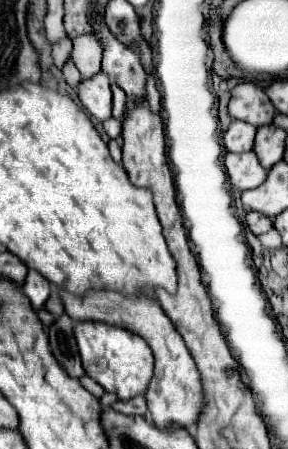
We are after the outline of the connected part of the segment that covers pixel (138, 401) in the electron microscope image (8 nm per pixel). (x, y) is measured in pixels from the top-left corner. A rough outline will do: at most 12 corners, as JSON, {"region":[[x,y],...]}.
{"region":[[135,395],[129,401],[117,401],[115,411],[123,415],[145,415],[145,397]]}

